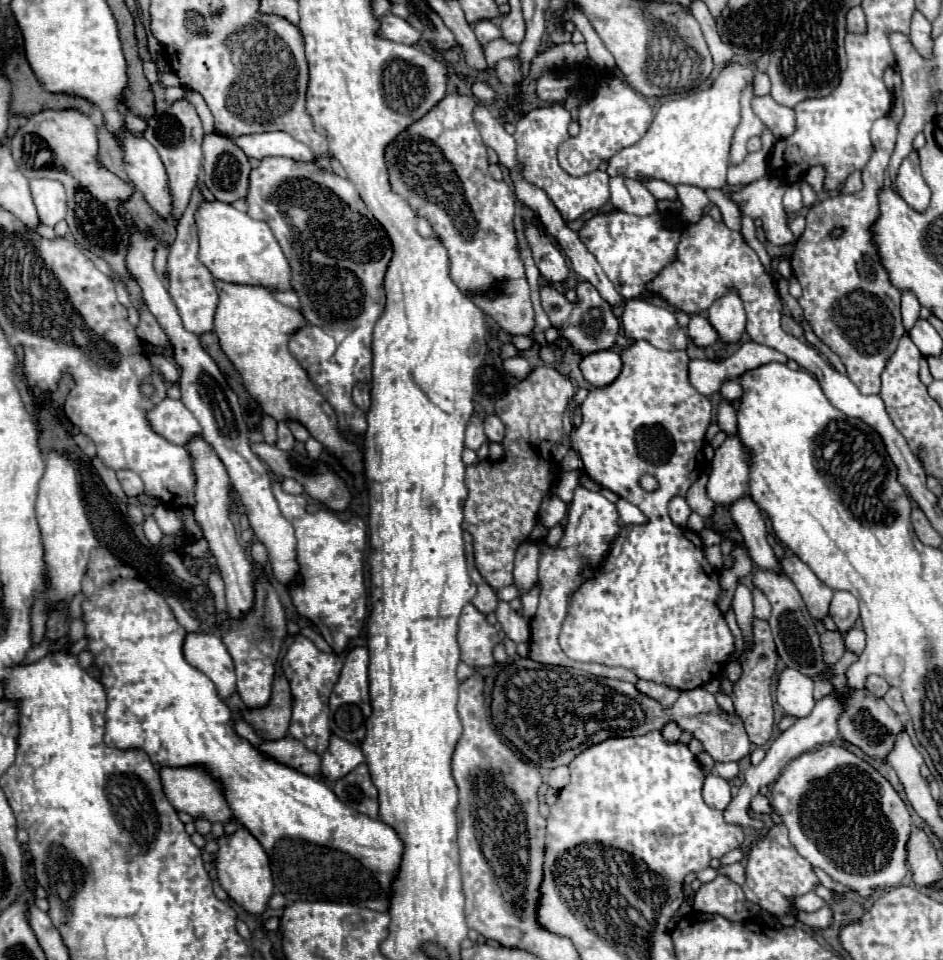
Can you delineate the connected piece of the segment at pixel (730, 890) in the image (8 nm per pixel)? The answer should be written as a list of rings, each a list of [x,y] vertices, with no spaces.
[[[717,875],[711,883],[703,883],[695,893],[695,911],[719,913],[729,921],[745,921],[749,917],[743,889],[727,875]]]

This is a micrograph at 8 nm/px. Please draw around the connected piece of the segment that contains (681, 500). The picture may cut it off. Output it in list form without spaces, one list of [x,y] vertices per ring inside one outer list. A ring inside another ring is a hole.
[[[673,497],[670,502],[671,505],[668,511],[671,521],[675,521],[675,525],[687,527],[687,519],[689,519],[689,515],[691,515],[691,509],[689,509],[685,497]]]

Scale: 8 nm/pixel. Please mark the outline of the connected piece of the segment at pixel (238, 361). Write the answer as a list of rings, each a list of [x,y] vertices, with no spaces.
[[[215,279],[215,289],[219,293],[219,303],[217,303],[217,311],[215,311],[215,333],[219,335],[219,345],[221,345],[223,353],[229,357],[229,361],[241,373],[243,385],[245,385],[247,393],[261,405],[261,409],[267,415],[275,417],[277,421],[295,419],[295,421],[303,423],[317,441],[321,441],[331,453],[335,453],[337,457],[343,459],[343,465],[349,471],[355,473],[357,487],[361,489],[363,487],[363,461],[361,461],[361,453],[357,451],[357,447],[353,443],[349,443],[349,441],[345,441],[341,437],[341,433],[337,429],[337,417],[335,417],[331,405],[327,405],[323,395],[317,393],[317,389],[309,381],[307,373],[299,365],[299,361],[287,349],[289,335],[305,325],[303,315],[297,309],[285,307],[279,301],[275,301],[273,295],[265,287],[261,287],[261,285],[237,285],[237,283],[227,283],[227,281]]]

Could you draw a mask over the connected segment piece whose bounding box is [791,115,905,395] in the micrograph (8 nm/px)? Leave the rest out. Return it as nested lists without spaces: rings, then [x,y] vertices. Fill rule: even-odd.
[[[891,115],[877,119],[871,129],[873,157],[863,169],[863,189],[855,195],[831,195],[815,203],[807,213],[807,227],[797,239],[791,257],[793,275],[803,287],[799,299],[803,319],[813,327],[815,335],[841,357],[847,367],[847,377],[865,395],[879,393],[881,371],[905,335],[899,305],[891,299],[901,297],[901,291],[889,283],[887,271],[871,241],[871,225],[879,215],[877,193],[883,187],[895,139],[897,123]],[[837,227],[843,227],[845,233],[835,239],[831,231]]]

